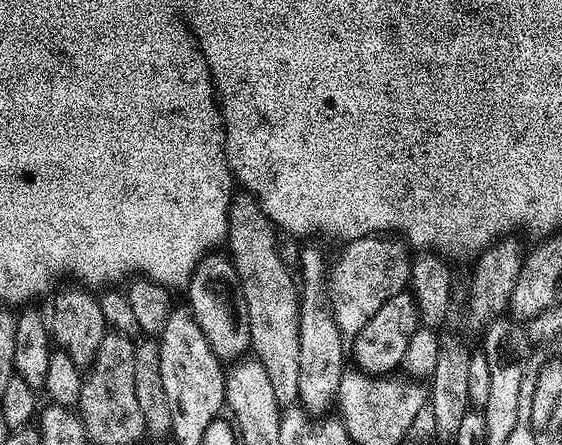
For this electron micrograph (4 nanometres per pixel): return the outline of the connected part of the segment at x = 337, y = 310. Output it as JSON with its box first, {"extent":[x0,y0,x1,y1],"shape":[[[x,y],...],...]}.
{"extent":[330,234,413,338],"shape":[[[384,234],[363,236],[357,240],[349,240],[343,245],[344,253],[341,254],[336,264],[330,270],[330,299],[332,313],[336,319],[336,325],[345,338],[355,338],[366,324],[370,322],[390,298],[401,295],[409,287],[412,278],[413,257],[408,256],[410,248],[403,239],[389,238]]]}

